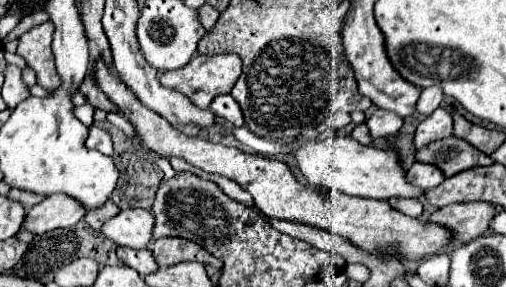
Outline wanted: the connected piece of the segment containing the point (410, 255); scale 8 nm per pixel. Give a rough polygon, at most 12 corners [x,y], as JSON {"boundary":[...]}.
{"boundary":[[104,59],[98,89],[150,153],[234,179],[272,219],[420,261],[454,233],[300,185],[276,159],[184,135]]}

